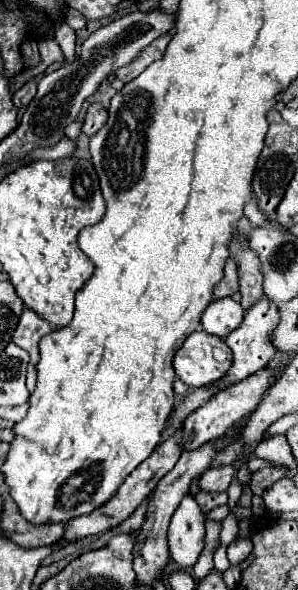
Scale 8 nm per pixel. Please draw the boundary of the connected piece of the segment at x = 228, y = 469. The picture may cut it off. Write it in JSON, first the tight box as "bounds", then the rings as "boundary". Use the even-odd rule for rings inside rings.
{"bounds":[198,466,236,492],"boundary":[[[222,466],[222,468],[208,468],[200,480],[198,480],[198,488],[204,492],[216,492],[216,490],[226,490],[232,476],[236,474],[234,466]]]}

